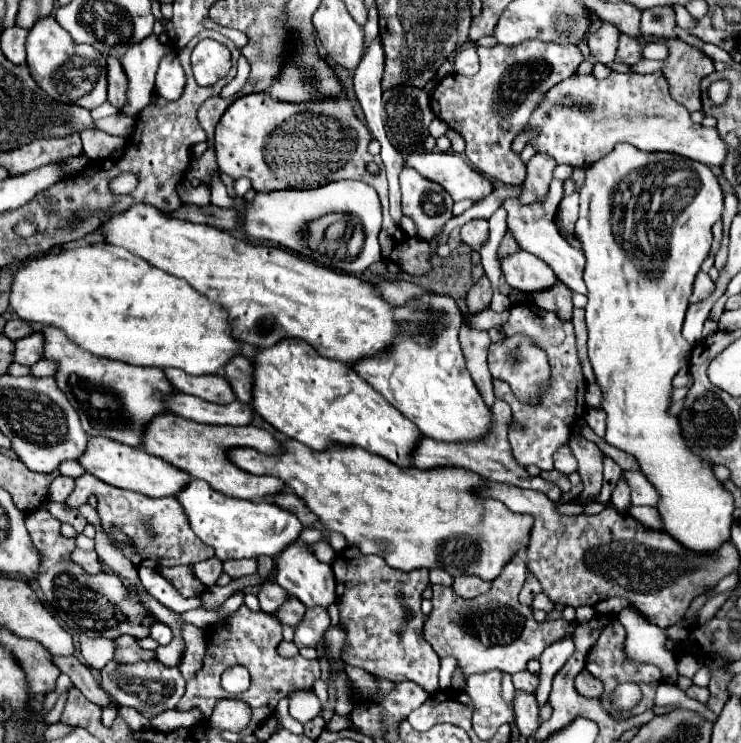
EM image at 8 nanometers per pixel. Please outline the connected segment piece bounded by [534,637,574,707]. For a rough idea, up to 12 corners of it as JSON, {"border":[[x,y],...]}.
{"border":[[566,637],[540,655],[540,683],[534,691],[538,707],[548,701],[552,679],[572,657]]}

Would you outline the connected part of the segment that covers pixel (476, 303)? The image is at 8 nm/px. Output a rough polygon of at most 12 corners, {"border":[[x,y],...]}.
{"border":[[482,277],[466,297],[470,315],[488,309],[492,285]]}

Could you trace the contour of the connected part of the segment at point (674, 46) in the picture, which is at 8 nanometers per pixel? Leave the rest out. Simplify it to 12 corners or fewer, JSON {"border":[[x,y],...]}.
{"border":[[680,39],[668,47],[670,95],[690,113],[702,109],[700,81],[714,61]]}

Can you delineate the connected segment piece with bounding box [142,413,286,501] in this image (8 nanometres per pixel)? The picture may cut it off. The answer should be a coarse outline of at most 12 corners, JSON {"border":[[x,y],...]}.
{"border":[[166,413],[144,451],[212,489],[260,501],[286,489],[242,471],[236,447],[284,447],[264,429],[204,425]]}

